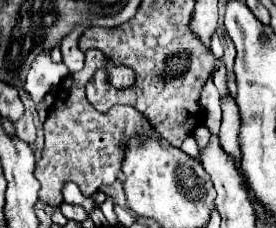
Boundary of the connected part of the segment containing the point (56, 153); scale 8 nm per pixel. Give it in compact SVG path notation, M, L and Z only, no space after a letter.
M95 50L85 52L85 66L81 72L69 74L57 86L55 102L45 120L45 150L35 166L35 178L41 182L39 198L51 206L63 202L61 188L65 182L75 182L83 196L95 194L101 186L113 184L123 162L123 146L133 134L153 134L149 120L131 106L113 106L111 112L97 112L85 98L85 84L93 72L107 68L105 56Z

